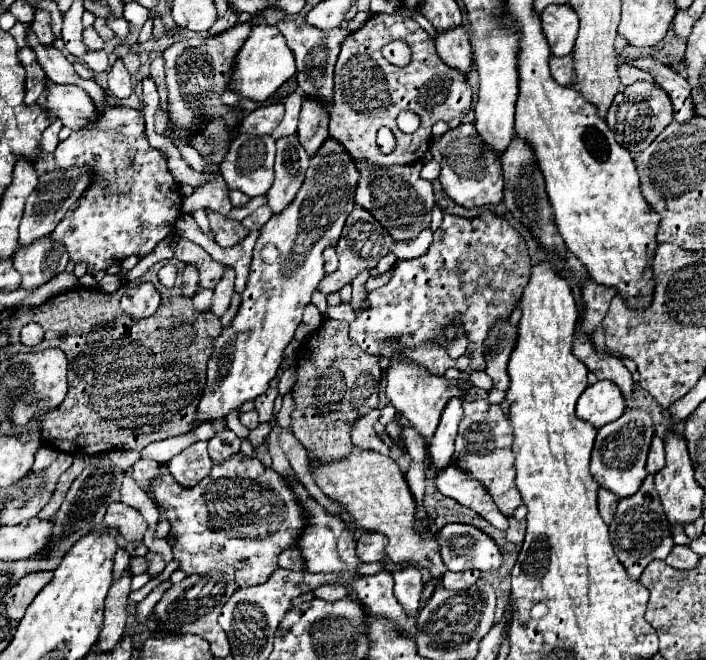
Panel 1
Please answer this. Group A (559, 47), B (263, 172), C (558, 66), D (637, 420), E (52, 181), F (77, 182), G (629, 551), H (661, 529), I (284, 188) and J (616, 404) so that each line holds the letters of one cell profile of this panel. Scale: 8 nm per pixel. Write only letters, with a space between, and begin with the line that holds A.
A
B
C
D
E F
G H
I
J

